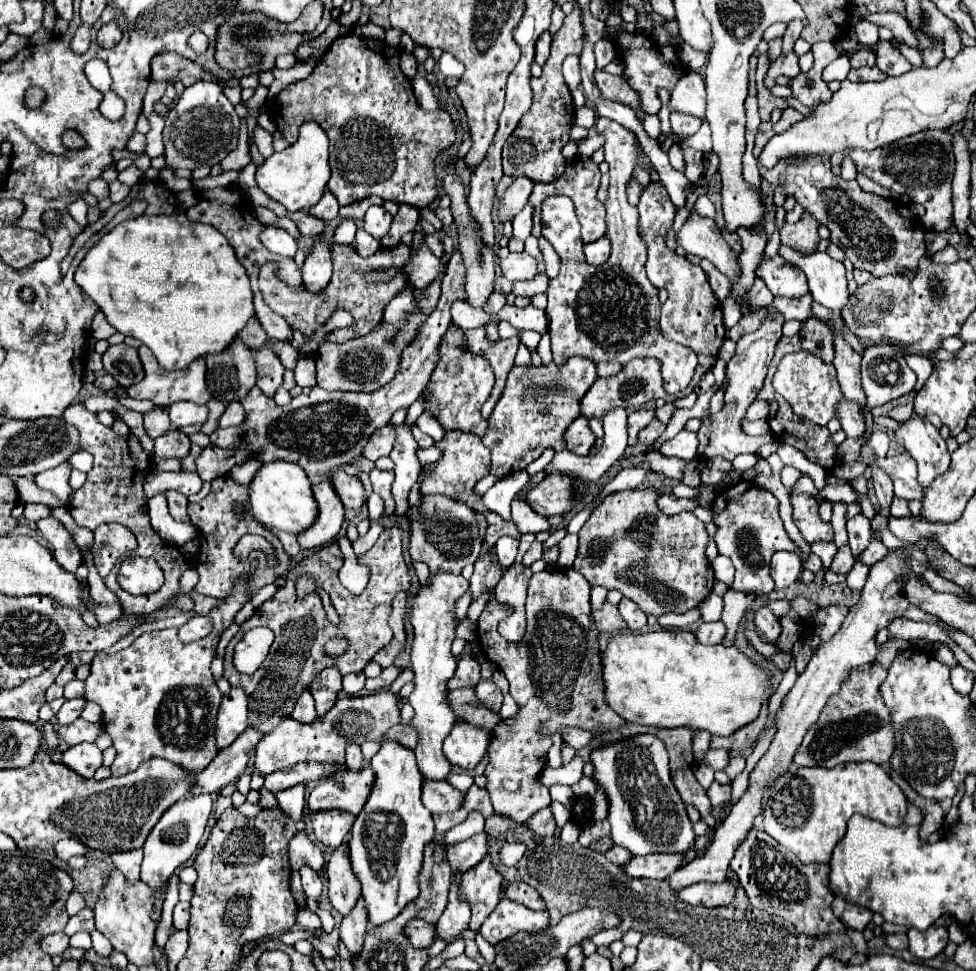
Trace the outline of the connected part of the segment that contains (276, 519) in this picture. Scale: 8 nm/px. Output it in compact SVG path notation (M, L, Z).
M293 462L263 464L249 486L249 494L251 494L253 516L269 528L285 530L297 536L299 532L305 532L307 528L311 528L319 516L319 508L317 508L317 500L311 490L311 482L307 480L299 464L293 464Z

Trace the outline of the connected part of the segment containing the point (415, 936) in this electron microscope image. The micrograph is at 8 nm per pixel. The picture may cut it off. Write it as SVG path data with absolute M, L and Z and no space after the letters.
M411 920L407 924L407 934L409 934L413 946L423 948L423 946L431 944L431 938L435 936L435 928L423 920Z

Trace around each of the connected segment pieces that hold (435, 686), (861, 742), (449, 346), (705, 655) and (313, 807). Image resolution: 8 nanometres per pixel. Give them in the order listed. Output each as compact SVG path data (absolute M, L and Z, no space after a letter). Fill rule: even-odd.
M437 574L431 576L431 586L421 588L411 604L411 624L415 630L413 638L413 650L411 650L411 668L415 672L415 690L409 696L409 704L415 710L415 716L411 724L419 730L419 742L415 748L417 764L421 770L421 776L425 780L447 780L451 774L451 764L443 756L441 746L443 740L449 736L451 728L455 726L457 718L447 708L447 680L455 674L457 660L451 654L451 642L455 638L455 618L451 614L453 602L461 598L469 590L469 580L463 576L451 576L451 574Z
M879 662L859 666L851 670L847 682L841 690L833 694L819 720L807 730L793 764L795 766L823 766L833 768L843 762L875 762L885 764L893 752L893 728L889 720L889 710L879 694L879 686L885 680L885 668Z
M451 322L441 344L439 344L439 362L429 378L427 394L423 400L425 412L429 412L445 430L463 430L483 436L487 430L487 422L481 418L481 406L491 394L493 386L493 370L489 362L481 354L473 354L467 350L463 330Z
M657 630L657 632L645 632L645 634L615 634L609 640L607 650L603 652L603 680L605 680L605 696L607 696L607 704L623 718L629 722L637 722L637 724L645 724L645 726L657 726L657 728L691 728L691 730L709 730L715 736L731 736L735 734L735 730L747 726L749 722L753 722L759 716L759 710L763 704L769 702L769 698L773 696L773 686L769 680L769 672L755 664L751 658L747 658L747 654L743 654L737 646L703 646L693 632L689 630Z
M365 766L361 772L355 774L347 772L339 778L321 780L311 790L307 798L307 806L311 812L345 810L351 814L359 814L363 804L367 802L371 782L373 782L373 774L369 766Z

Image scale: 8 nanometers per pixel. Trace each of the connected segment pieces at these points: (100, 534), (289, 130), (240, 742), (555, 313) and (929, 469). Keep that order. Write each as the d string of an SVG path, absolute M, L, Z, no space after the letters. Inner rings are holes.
M103 524L95 530L95 564L101 576L107 576L115 562L137 546L135 536L123 524Z
M355 34L339 36L327 50L323 62L313 74L301 82L289 84L271 102L269 114L277 124L283 138L293 144L299 136L299 126L307 120L319 122L331 138L331 180L327 188L337 196L339 206L349 206L371 194L393 200L397 204L411 204L415 208L429 206L437 196L437 178L433 170L433 158L439 150L449 148L455 142L455 130L451 116L445 110L425 112L419 108L409 78L399 68L401 48L391 48L381 40L361 38Z
M249 726L231 746L227 746L227 750L221 750L215 760L197 774L191 794L195 796L203 792L215 792L231 782L237 782L249 764L249 752L259 744L261 738L263 734Z
M603 116L597 118L597 132L601 136L605 136L605 160L609 162L609 174L611 174L609 194L607 194L607 200L605 200L607 228L609 228L607 236L613 244L609 260L601 266L591 266L591 264L585 262L580 223L577 216L575 216L575 208L573 208L571 198L567 198L567 196L547 196L541 204L541 232L543 232L543 238L547 238L553 244L553 248L557 250L557 254L563 260L559 276L551 280L551 286L547 290L549 304L547 304L545 312L547 312L547 318L551 318L549 336L551 336L553 360L555 360L555 364L563 364L569 356L581 354L581 356L585 356L593 362L603 362L605 360L605 362L619 362L621 366L625 366L633 358L657 358L661 362L665 392L677 396L679 392L683 392L689 386L689 382L693 378L693 372L695 372L695 366L697 366L697 354L691 348L663 340L661 330L659 330L661 304L659 304L659 298L657 298L657 288L649 282L649 278L645 274L647 244L643 242L643 238L637 232L637 208L631 206L627 196L625 196L627 178L631 176L631 166L635 164L633 134L627 128L623 128L621 124L617 124L615 120L603 118Z
M911 416L907 422L901 424L901 428L895 432L899 444L911 452L911 456L917 460L919 476L917 482L925 490L931 486L931 482L945 474L951 464L951 454L947 450L947 444L939 430L921 416Z

